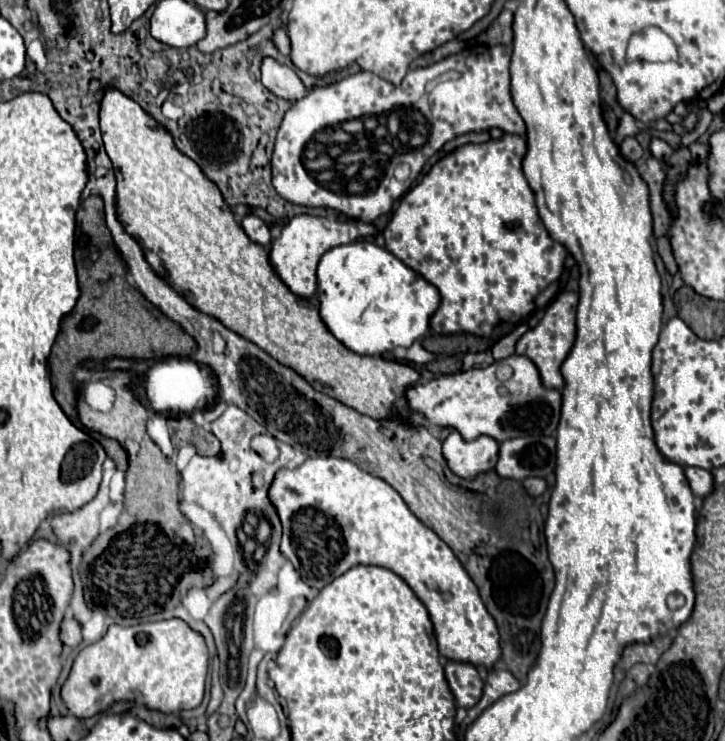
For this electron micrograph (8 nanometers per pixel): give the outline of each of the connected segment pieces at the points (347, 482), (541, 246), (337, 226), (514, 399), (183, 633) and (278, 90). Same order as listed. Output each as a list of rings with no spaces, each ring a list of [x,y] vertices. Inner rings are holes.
[[[306,458],[306,462],[294,470],[282,468],[276,472],[270,488],[270,500],[276,506],[284,526],[280,550],[288,560],[292,560],[296,570],[300,570],[308,586],[320,590],[356,564],[374,564],[388,568],[404,578],[406,584],[428,608],[438,640],[438,650],[446,660],[468,662],[488,670],[488,666],[494,666],[502,658],[496,622],[480,600],[476,584],[472,582],[472,578],[468,578],[464,566],[446,546],[446,542],[440,540],[434,530],[422,524],[408,510],[408,506],[404,506],[402,496],[386,480],[364,472],[354,462],[344,458]]]
[[[504,134],[502,140],[456,148],[410,188],[400,200],[390,224],[384,228],[386,248],[440,290],[440,308],[432,316],[434,332],[468,332],[480,338],[492,338],[498,326],[516,326],[532,316],[536,296],[564,272],[568,250],[544,228],[536,198],[522,172],[522,160],[528,152],[526,146],[526,138]]]
[[[294,216],[280,232],[278,238],[272,240],[272,248],[270,248],[270,262],[274,264],[278,276],[284,280],[284,284],[300,298],[310,298],[316,294],[318,290],[318,282],[316,282],[316,266],[322,258],[322,254],[334,246],[340,244],[350,244],[358,238],[366,238],[372,236],[376,232],[376,228],[372,224],[364,224],[364,222],[342,222],[342,220],[330,220],[330,218],[320,218],[320,216]]]
[[[514,354],[502,362],[506,362],[514,370],[512,378],[504,384],[496,378],[496,366],[500,362],[494,362],[486,368],[474,368],[454,376],[440,376],[436,380],[430,380],[428,384],[416,384],[406,392],[408,404],[430,424],[456,428],[464,436],[464,440],[492,436],[494,440],[504,442],[508,438],[532,436],[540,432],[554,436],[560,420],[562,394],[558,390],[544,388],[544,384],[540,382],[540,372],[536,370],[532,360]]]
[[[172,618],[138,626],[112,624],[106,636],[74,658],[68,680],[62,686],[62,702],[76,718],[92,718],[100,708],[120,700],[134,700],[160,712],[180,712],[200,706],[206,688],[208,650],[204,638],[184,620]],[[144,634],[144,640],[138,636]]]
[[[262,58],[260,74],[262,74],[262,78],[260,78],[262,86],[280,98],[294,102],[294,100],[306,96],[306,86],[300,82],[300,78],[294,74],[294,70],[286,64],[280,64],[274,58]]]

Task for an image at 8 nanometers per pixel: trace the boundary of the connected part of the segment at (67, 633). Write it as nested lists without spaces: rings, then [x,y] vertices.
[[[66,616],[62,620],[62,628],[60,628],[60,638],[64,644],[68,646],[78,646],[82,642],[82,632],[80,632],[80,624],[74,616]]]

